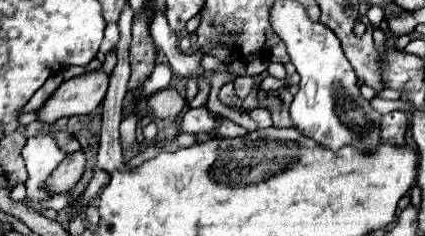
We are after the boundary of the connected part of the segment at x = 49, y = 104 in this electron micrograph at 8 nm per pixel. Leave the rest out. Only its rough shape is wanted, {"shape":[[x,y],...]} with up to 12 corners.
{"shape":[[99,68],[63,82],[37,118],[91,114],[111,76]]}

